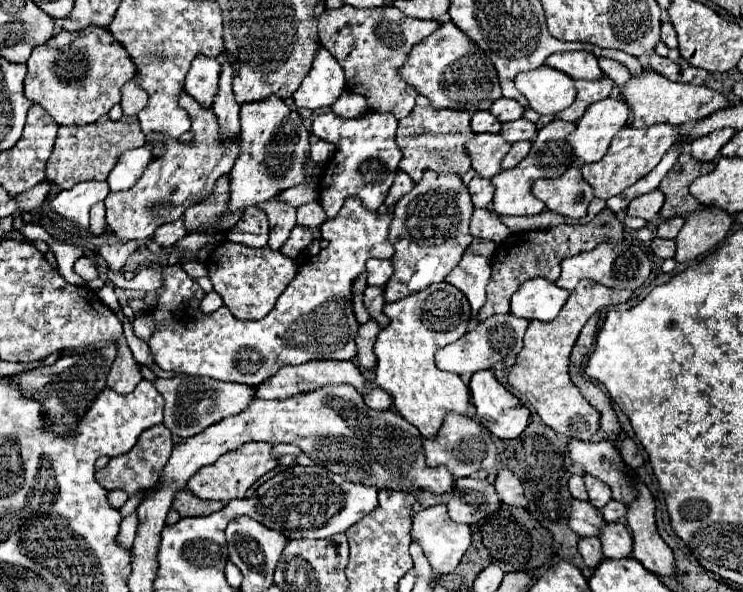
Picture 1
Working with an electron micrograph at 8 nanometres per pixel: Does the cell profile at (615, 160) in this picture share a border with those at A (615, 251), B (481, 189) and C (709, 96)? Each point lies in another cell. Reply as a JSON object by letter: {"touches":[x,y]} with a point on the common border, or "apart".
{"A":"apart","B":"apart","C":{"touches":[653,124]}}

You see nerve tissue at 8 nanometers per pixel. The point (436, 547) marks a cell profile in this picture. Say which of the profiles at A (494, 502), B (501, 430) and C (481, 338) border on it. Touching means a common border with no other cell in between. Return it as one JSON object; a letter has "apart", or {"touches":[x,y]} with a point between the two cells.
{"A":{"touches":[451,516]},"B":"apart","C":"apart"}

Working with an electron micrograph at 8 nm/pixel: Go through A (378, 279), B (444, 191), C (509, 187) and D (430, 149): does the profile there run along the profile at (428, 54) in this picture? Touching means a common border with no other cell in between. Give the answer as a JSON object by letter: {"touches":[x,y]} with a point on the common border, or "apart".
{"A":"apart","B":"apart","C":"apart","D":{"touches":[444,107]}}

